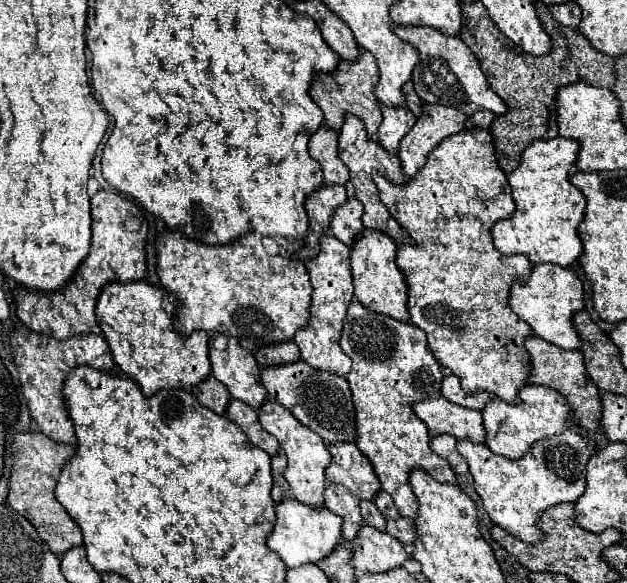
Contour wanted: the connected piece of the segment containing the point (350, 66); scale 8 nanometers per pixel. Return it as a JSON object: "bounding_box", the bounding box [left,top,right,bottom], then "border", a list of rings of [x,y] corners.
{"bounding_box":[309,49,383,139],"border":[[[359,49],[359,57],[355,61],[341,61],[335,73],[315,75],[309,95],[313,97],[313,101],[321,107],[321,111],[325,115],[323,125],[333,131],[339,131],[343,127],[343,121],[347,115],[357,115],[359,119],[363,119],[369,139],[375,139],[377,129],[379,129],[379,119],[383,119],[381,109],[379,109],[379,99],[373,93],[375,83],[379,79],[377,73],[379,71],[375,67],[375,59],[369,55],[369,51]]]}

